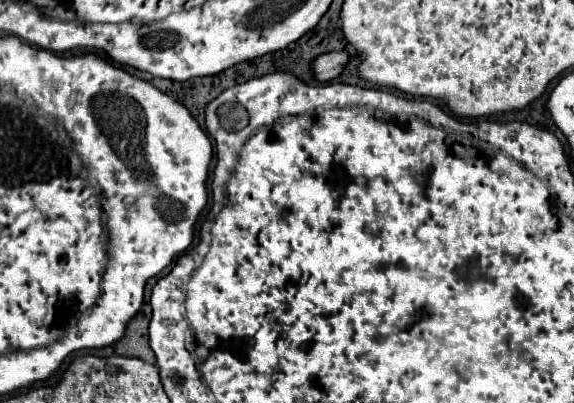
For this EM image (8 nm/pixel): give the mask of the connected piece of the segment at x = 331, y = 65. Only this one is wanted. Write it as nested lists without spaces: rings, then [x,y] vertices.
[[[329,52],[329,54],[321,54],[313,60],[311,68],[313,68],[313,76],[317,82],[327,82],[335,76],[339,76],[339,72],[343,70],[343,64],[347,62],[347,54],[345,52]]]

